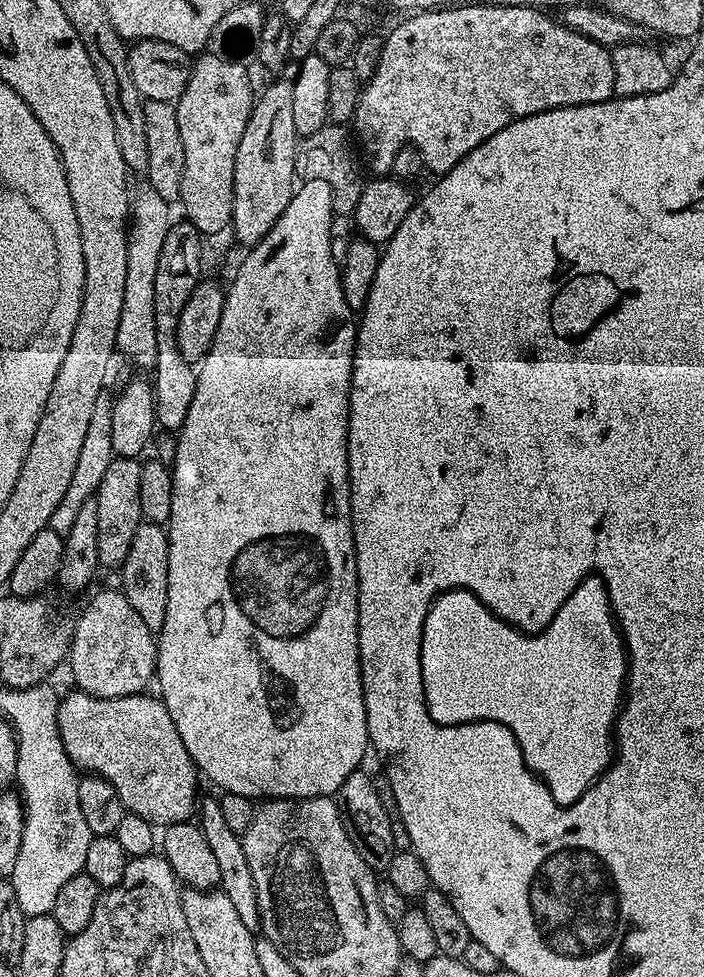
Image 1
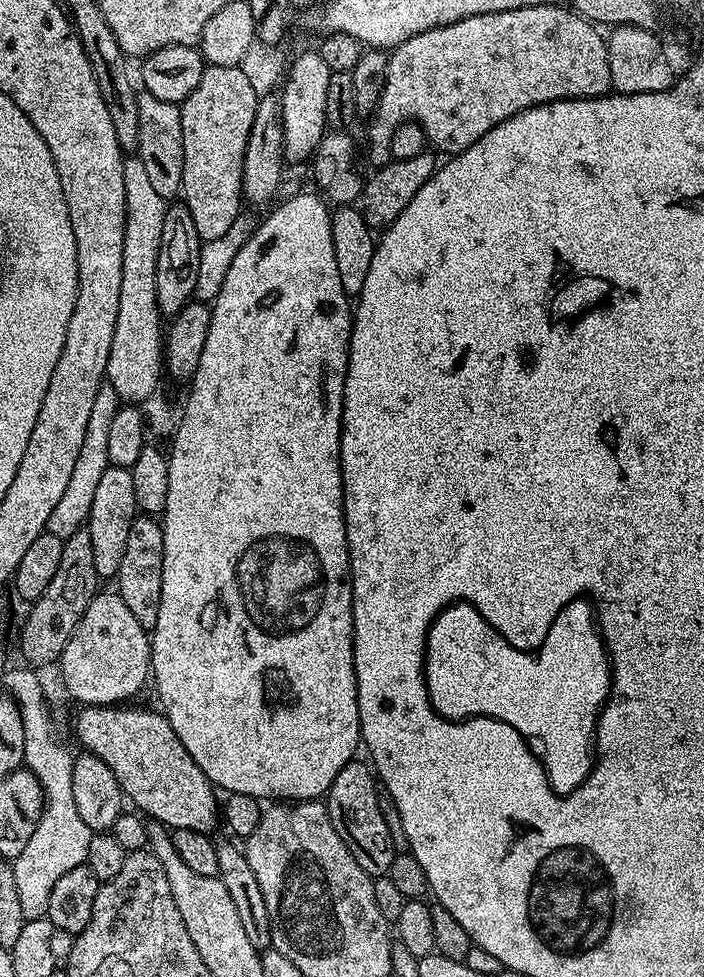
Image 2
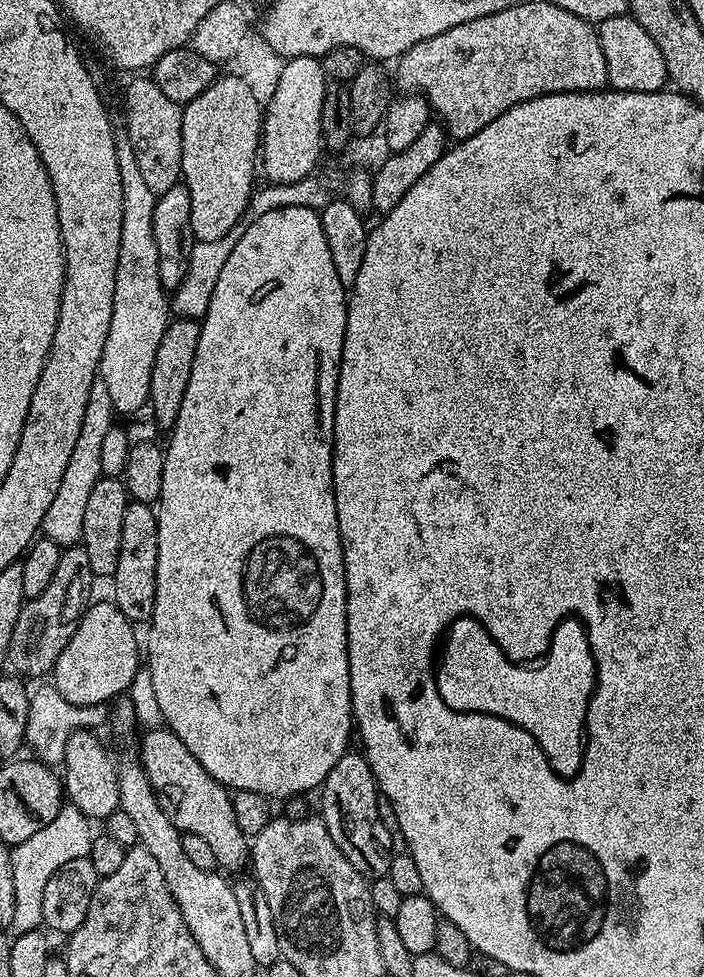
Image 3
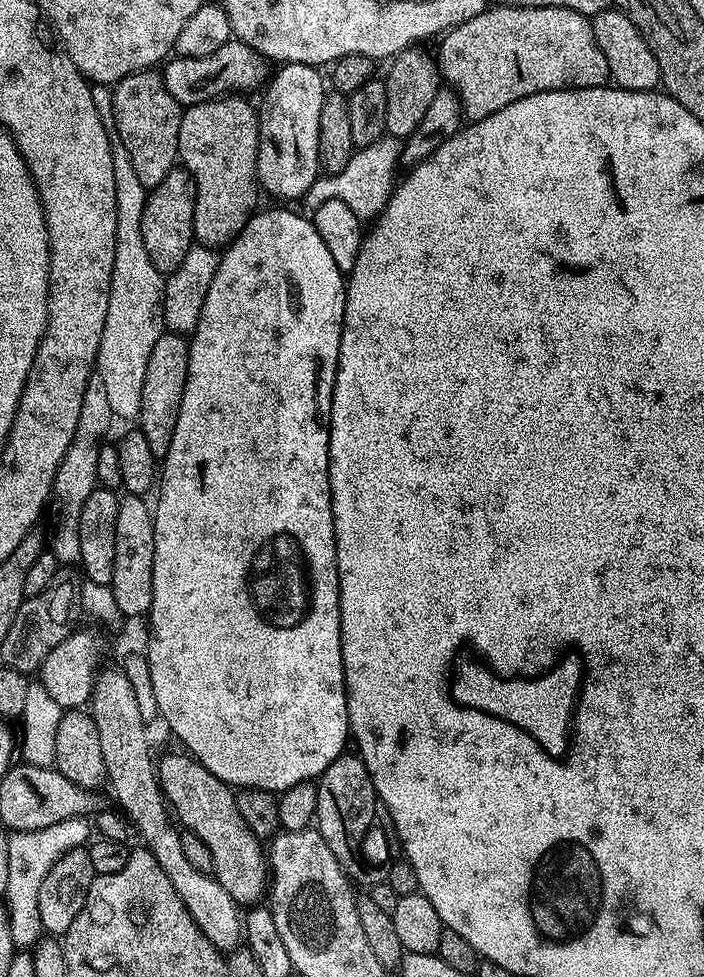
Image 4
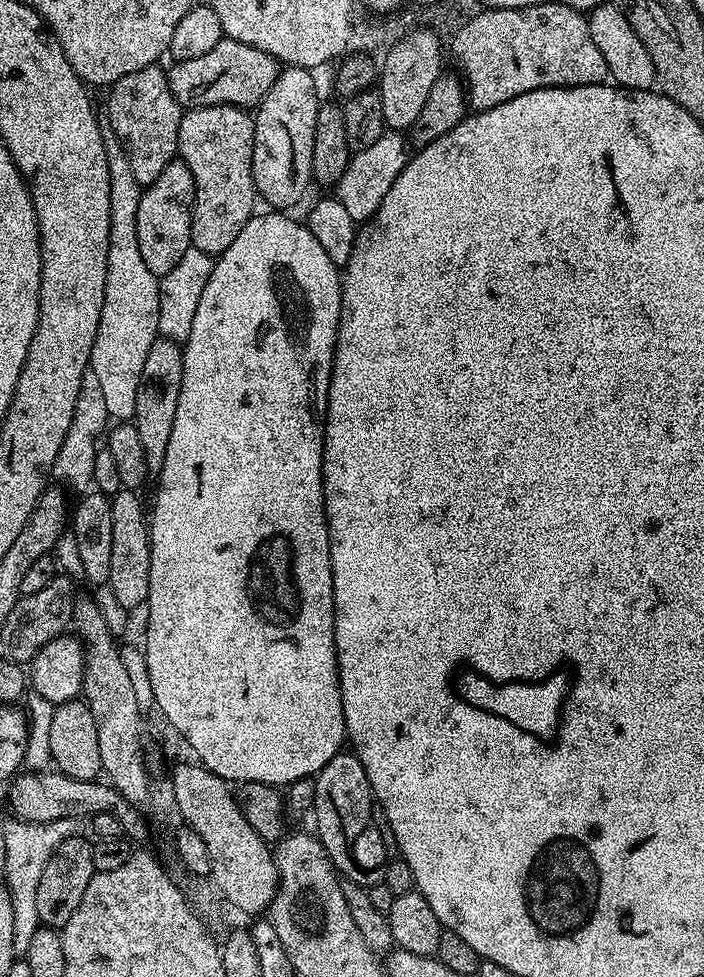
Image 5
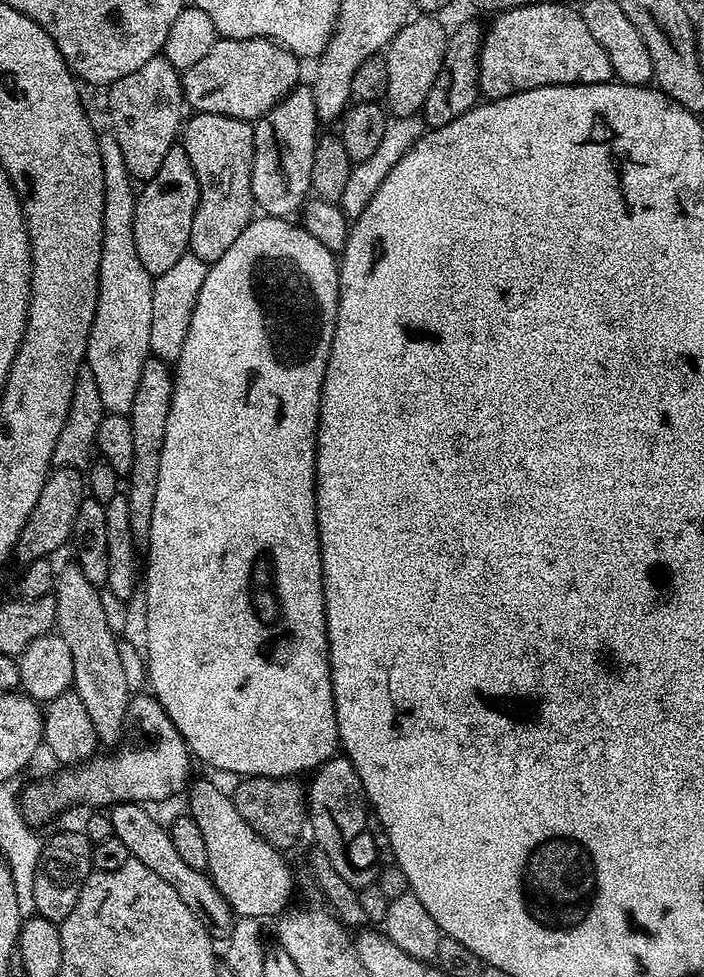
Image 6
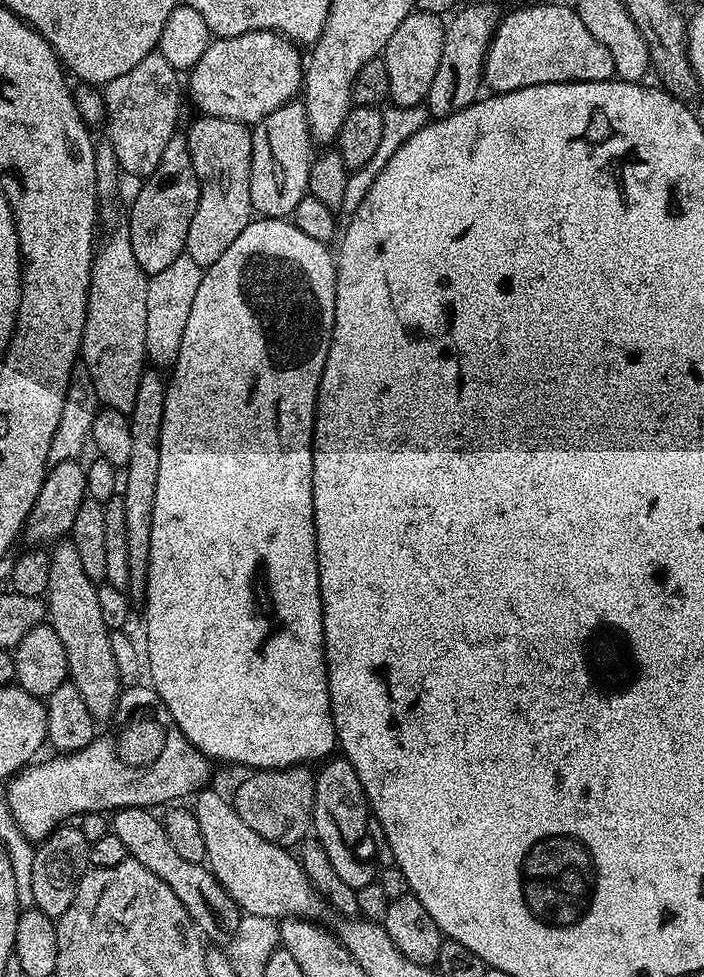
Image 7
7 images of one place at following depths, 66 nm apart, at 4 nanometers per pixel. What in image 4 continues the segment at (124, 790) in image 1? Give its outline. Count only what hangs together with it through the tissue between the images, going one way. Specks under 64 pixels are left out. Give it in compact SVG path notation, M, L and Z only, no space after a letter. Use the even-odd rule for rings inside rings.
M172 752L158 760L160 788L165 801L173 817L210 846L210 854L214 858L212 872L226 894L230 894L237 905L255 905L259 901L256 899L259 896L261 899L266 892L266 852L261 837L255 836L250 826L242 822L242 814L238 814L236 805L236 792L210 774L210 770L191 755L180 752Z

